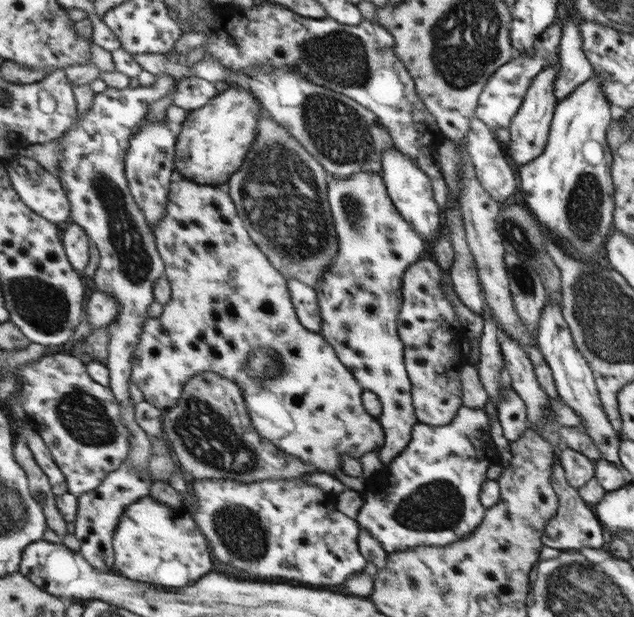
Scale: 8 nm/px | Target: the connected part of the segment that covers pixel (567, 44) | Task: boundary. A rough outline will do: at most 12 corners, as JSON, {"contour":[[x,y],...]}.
{"contour":[[570,16],[558,50],[558,100],[594,75],[582,51],[580,24]]}

